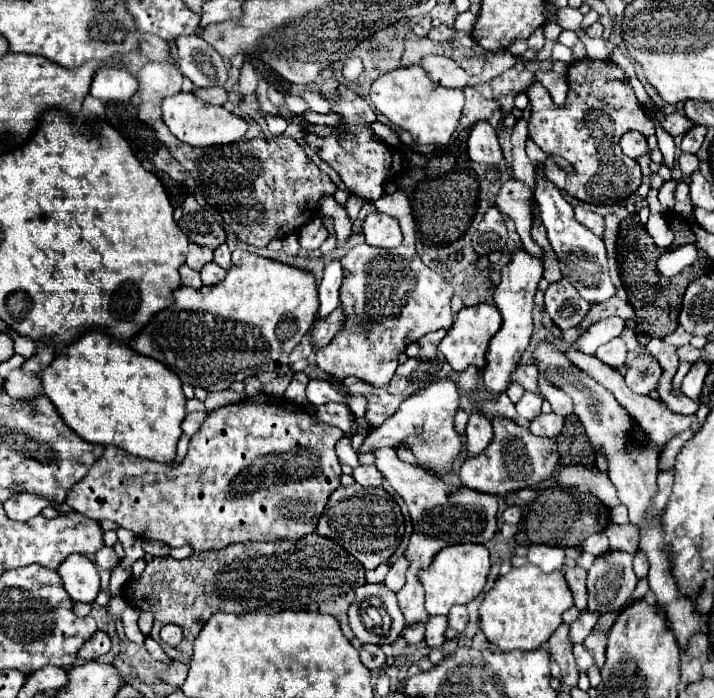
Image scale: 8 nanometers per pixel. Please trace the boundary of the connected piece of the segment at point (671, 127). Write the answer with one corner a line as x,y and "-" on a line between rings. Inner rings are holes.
674,112
668,116
662,114
662,126
672,136
684,136
690,128
694,128
694,122
690,122
690,118
684,118
684,114

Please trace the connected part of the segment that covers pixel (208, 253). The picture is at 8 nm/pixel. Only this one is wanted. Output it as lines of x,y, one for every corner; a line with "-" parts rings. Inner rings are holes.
190,242
190,246
188,246
188,260
186,260
186,264
188,264
190,268
199,271
202,266
204,266
206,262
210,262
210,260
213,260
213,250

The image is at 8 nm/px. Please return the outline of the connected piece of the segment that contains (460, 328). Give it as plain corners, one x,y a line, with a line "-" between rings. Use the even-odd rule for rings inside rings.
476,304
476,306
470,306
470,308
462,308
456,314
456,320
450,326
448,334
438,344
438,350
444,354
444,358
448,360
448,364
456,372
466,370
470,364
476,366
476,368
482,368
486,346
488,346
490,338
500,330
500,326
502,326
502,316
500,316
498,308
492,306
492,304

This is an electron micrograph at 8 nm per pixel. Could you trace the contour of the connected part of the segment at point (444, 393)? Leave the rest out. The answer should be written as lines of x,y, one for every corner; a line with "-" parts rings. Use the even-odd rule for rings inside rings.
438,380
430,384
426,390
420,390
418,394
406,398
406,402
402,402
402,406
390,418
386,418
386,422
378,430
370,432
370,436
360,446
360,452
370,452
370,446
378,446
378,448
404,446
404,448
410,448
410,452
416,456
418,464
424,470
436,476
450,474
454,462
460,458
464,450
462,436
456,432
456,426
454,426
458,404
460,404
460,394
454,382

